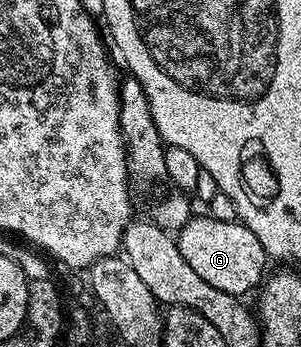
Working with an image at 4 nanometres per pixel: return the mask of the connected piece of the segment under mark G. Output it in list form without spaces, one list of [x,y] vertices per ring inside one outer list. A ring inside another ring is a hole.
[[[191,216],[190,221],[177,232],[176,240],[180,247],[180,253],[184,259],[191,264],[192,271],[200,276],[204,282],[211,284],[218,291],[224,291],[225,294],[232,294],[237,297],[244,297],[244,294],[254,290],[262,283],[266,270],[264,267],[268,264],[268,258],[264,251],[263,244],[256,235],[252,234],[251,229],[237,220],[224,221],[214,217]]]

